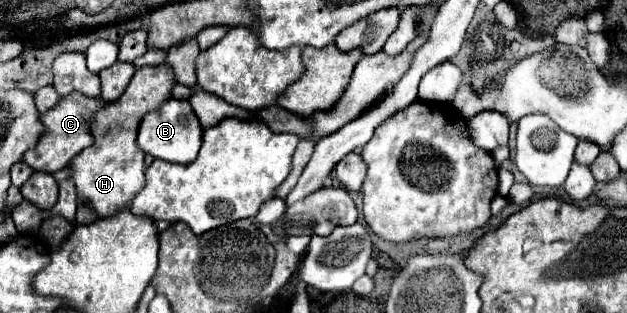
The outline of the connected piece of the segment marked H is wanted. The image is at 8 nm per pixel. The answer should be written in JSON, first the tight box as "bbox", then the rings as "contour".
{"bbox":[71,63,175,217],"contour":[[[167,63],[141,67],[135,71],[125,93],[117,101],[107,103],[101,111],[95,113],[95,123],[91,127],[95,135],[95,143],[83,149],[71,161],[71,179],[75,181],[79,199],[89,201],[89,205],[101,217],[111,217],[111,213],[129,209],[133,197],[143,189],[145,153],[139,147],[135,147],[137,129],[145,113],[159,109],[165,103],[165,99],[171,99],[173,85],[175,85],[173,69],[169,69]]]}

